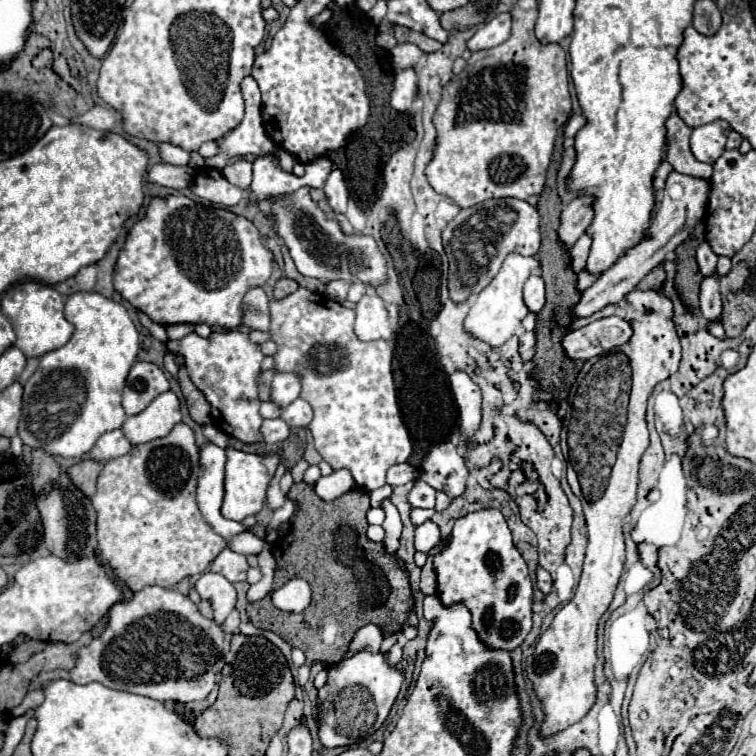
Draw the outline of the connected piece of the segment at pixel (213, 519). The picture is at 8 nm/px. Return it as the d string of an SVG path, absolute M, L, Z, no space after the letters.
M207 443L201 447L201 471L197 485L197 505L203 519L213 527L213 531L225 539L231 539L237 533L245 531L243 523L225 519L221 515L223 503L223 467L225 467L225 449Z

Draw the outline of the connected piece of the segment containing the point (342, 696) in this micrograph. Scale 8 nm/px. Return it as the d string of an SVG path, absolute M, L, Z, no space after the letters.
M357 653L351 659L329 667L329 679L319 689L319 739L325 747L347 747L373 735L387 719L397 693L403 685L403 673L391 667L383 653Z

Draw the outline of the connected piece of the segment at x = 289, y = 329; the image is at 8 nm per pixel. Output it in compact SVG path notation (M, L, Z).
M303 287L281 301L271 301L269 311L269 333L277 343L277 351L273 355L275 371L299 375L303 385L301 399L305 399L315 411L309 425L315 449L333 469L351 471L359 488L371 491L384 486L387 469L395 463L405 463L413 451L409 433L399 415L397 392L391 375L393 347L387 341L361 341L353 331L353 309L345 309L337 301Z

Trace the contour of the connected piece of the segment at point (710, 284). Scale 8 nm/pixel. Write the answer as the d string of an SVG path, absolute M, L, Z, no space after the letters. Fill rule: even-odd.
M705 277L701 283L701 313L707 321L721 321L723 303L719 297L719 277Z

